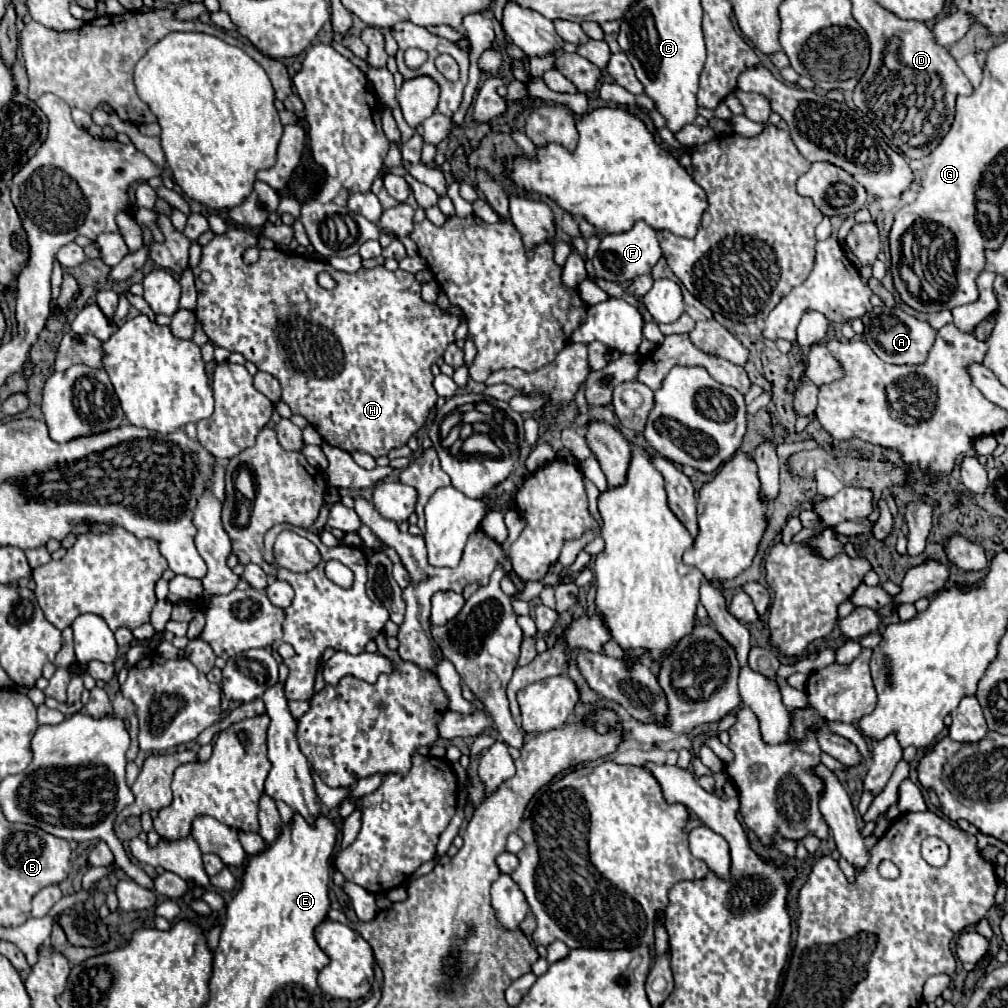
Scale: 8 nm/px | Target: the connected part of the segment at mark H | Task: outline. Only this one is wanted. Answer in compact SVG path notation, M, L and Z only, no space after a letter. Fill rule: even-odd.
M230 228L226 234L220 234L220 236L214 236L210 244L206 244L202 248L202 258L200 258L200 264L194 268L194 276L196 276L196 290L198 290L198 304L196 304L196 318L198 322L202 324L202 330L206 332L206 336L210 338L212 344L220 346L220 348L226 348L230 352L242 352L244 358L252 364L256 364L258 370L264 370L268 374L272 374L280 386L282 386L282 402L286 402L292 410L292 414L300 414L304 416L314 428L316 432L324 438L324 442L340 448L340 450L346 450L346 452L364 452L364 454L370 454L372 458L380 458L380 456L388 456L388 452L392 448L398 448L398 446L404 446L408 442L408 438L412 434L416 434L430 410L434 408L438 396L436 396L436 390L432 386L432 380L434 380L434 374L432 374L432 364L442 358L446 346L454 340L454 332L460 324L460 316L456 314L450 314L446 310L442 310L438 304L430 304L430 302L424 302L422 296L420 296L420 282L416 280L414 274L410 272L404 272L404 270L396 270L396 272L388 272L384 266L376 266L376 268L360 268L358 272L354 274L348 274L348 272L340 272L336 270L330 262L322 262L322 260L314 260L314 258L308 258L308 256L296 256L292 252L282 252L278 248L274 250L266 250L266 248L260 248L260 258L256 264L244 264L242 260L242 252L246 248L260 248L258 246L258 238L248 232L248 230L242 230L242 228ZM326 270L326 272L332 272L334 280L338 282L338 286L330 292L330 290L324 290L318 286L316 282L316 276ZM202 272L210 272L212 274L212 282L202 282L200 280L200 274Z

